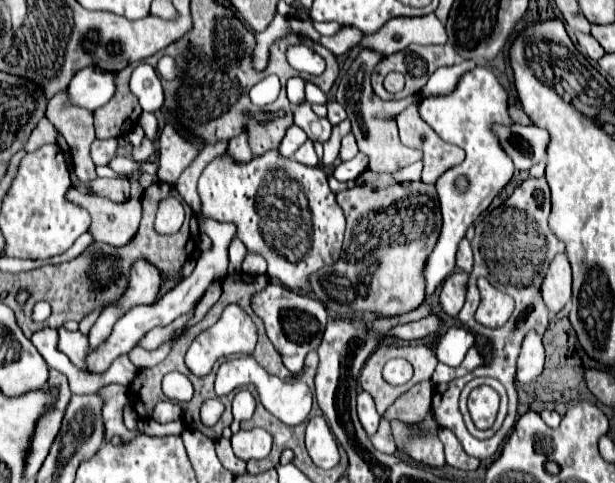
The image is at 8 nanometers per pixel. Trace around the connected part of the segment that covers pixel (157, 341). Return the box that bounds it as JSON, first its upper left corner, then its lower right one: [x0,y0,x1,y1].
[137,307,195,351]

